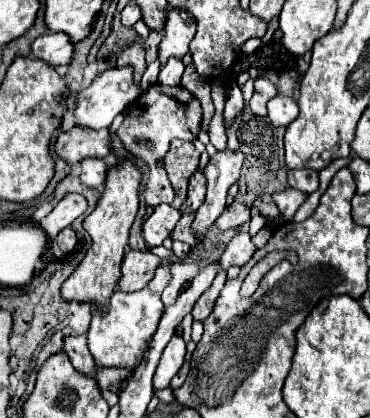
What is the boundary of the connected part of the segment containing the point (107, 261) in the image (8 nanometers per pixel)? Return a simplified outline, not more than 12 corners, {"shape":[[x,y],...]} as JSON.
{"shape":[[119,160],[83,220],[93,244],[65,300],[109,304],[139,210],[141,170]]}

